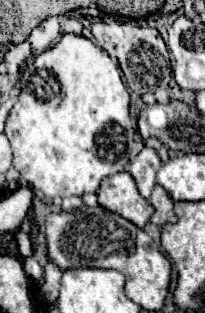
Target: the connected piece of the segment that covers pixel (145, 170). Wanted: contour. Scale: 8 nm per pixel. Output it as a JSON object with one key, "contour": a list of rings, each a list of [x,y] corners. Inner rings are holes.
{"contour":[[[142,148],[142,152],[130,162],[128,166],[128,172],[132,174],[132,178],[136,180],[136,186],[138,186],[138,192],[148,198],[154,184],[156,184],[156,172],[160,170],[162,162],[158,158],[158,154],[152,150],[152,148]]]}

